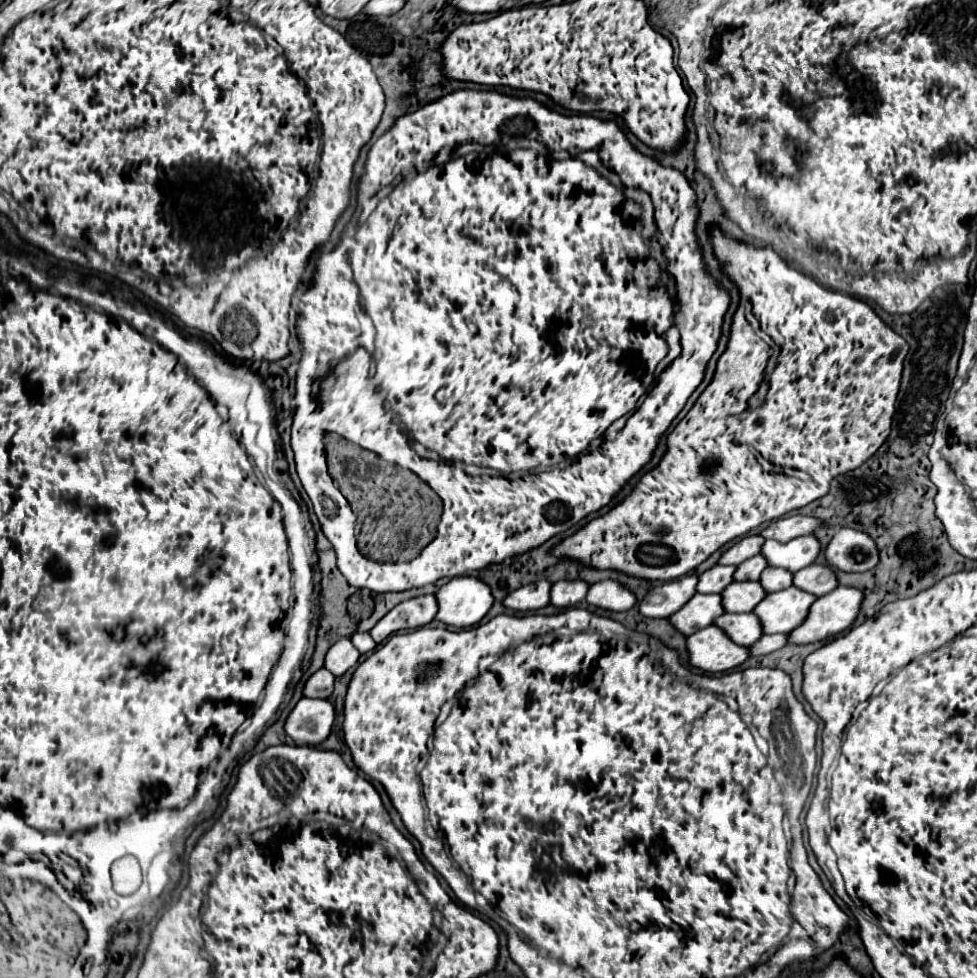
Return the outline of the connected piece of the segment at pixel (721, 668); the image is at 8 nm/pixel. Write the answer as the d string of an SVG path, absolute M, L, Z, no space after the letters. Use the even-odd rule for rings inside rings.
M706 626L686 638L688 664L702 672L718 674L736 668L748 658L748 648L734 644L720 628Z

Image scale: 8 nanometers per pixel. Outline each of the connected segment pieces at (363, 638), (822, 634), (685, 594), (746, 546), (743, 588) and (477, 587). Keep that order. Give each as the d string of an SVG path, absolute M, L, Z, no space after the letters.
M356 632L352 638L352 644L356 646L356 650L360 652L360 654L364 654L364 652L370 652L370 650L374 650L376 648L376 642L370 638L370 634L360 634L360 632Z
M838 586L836 590L816 598L808 618L792 632L788 632L788 644L808 644L824 638L834 638L852 626L858 616L862 592L856 588Z
M692 574L652 586L644 600L638 602L638 612L646 618L668 618L696 594L696 582L698 576Z
M750 534L750 536L746 536L746 538L738 540L736 544L732 544L732 546L720 556L718 564L724 564L724 566L726 566L726 564L738 566L740 562L744 562L744 560L748 560L748 558L760 554L762 544L764 544L764 538L762 538L762 536Z
M732 582L722 592L726 612L752 612L754 606L766 596L758 582Z
M474 576L452 578L434 594L434 598L440 604L436 620L454 628L468 628L480 622L494 602L490 588Z

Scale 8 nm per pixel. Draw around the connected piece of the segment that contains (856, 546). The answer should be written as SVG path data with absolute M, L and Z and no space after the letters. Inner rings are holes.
M840 528L824 548L828 566L842 572L866 572L878 564L878 550L874 540L852 528Z

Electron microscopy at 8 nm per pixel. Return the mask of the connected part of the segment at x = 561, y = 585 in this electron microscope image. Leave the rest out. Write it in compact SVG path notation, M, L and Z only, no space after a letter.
M562 580L556 582L552 586L552 594L550 594L550 604L556 608L572 608L576 604L580 604L586 598L588 592L588 584L582 580Z

